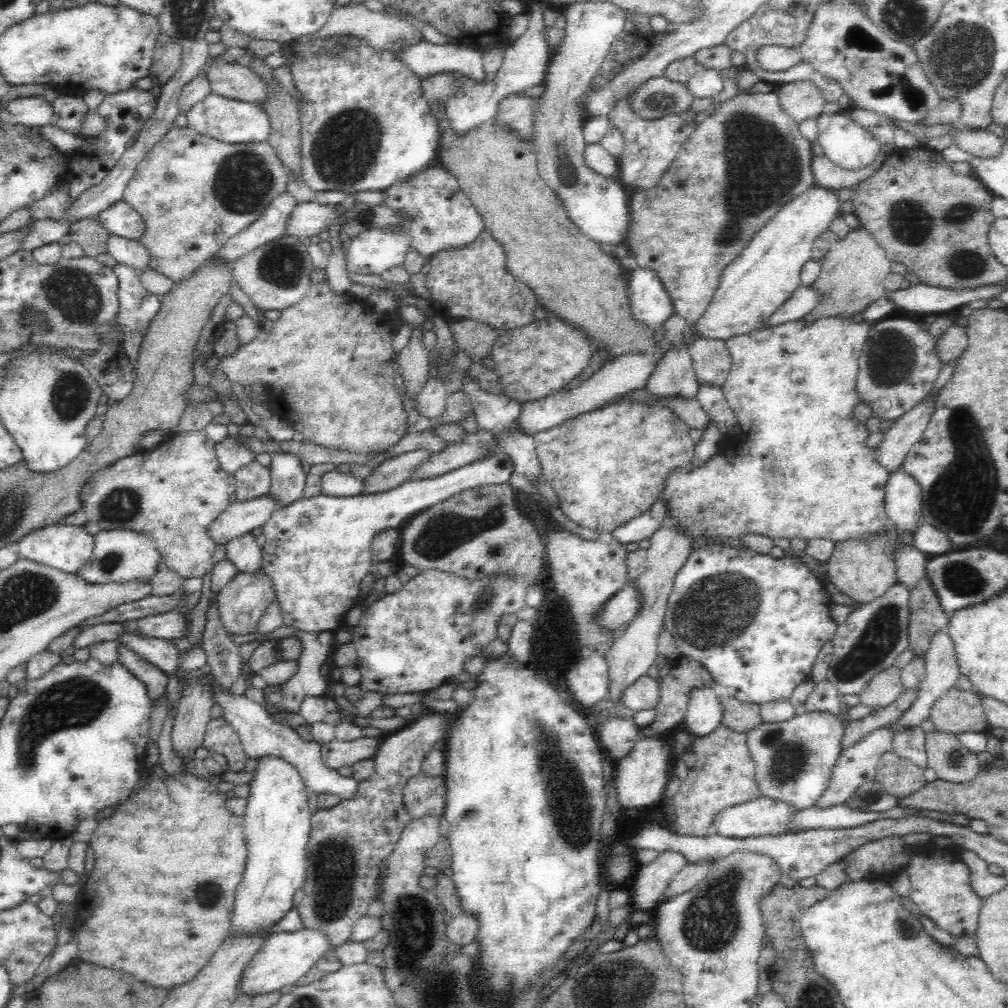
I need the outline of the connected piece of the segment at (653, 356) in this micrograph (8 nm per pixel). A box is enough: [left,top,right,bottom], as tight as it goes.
[518,343,666,436]

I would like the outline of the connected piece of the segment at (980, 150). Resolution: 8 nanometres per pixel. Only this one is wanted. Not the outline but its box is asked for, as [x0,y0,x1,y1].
[950,131,1002,158]

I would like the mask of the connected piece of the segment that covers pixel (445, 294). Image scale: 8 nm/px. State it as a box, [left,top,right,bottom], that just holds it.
[424,231,537,331]

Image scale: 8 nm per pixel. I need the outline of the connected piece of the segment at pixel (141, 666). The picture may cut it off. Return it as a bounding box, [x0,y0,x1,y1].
[118,643,169,707]

